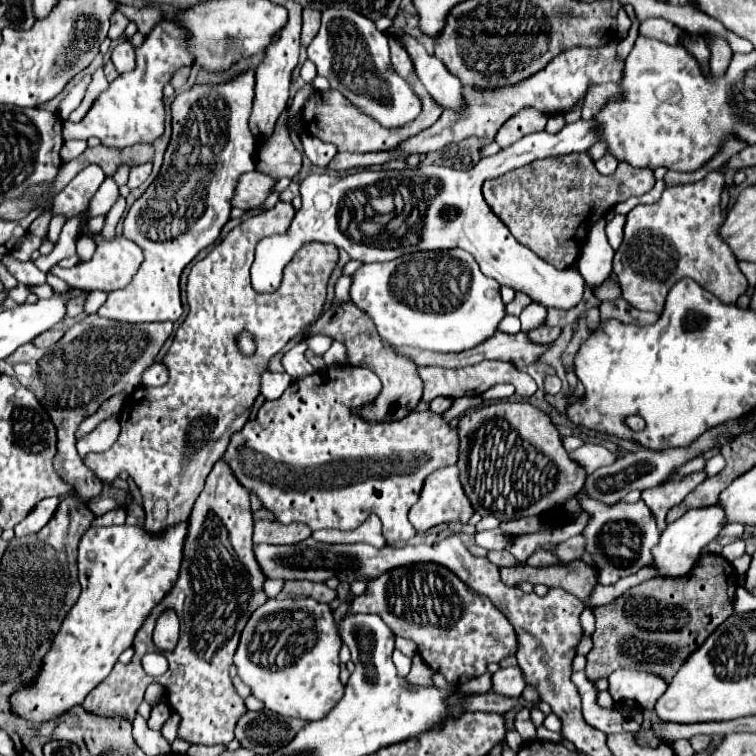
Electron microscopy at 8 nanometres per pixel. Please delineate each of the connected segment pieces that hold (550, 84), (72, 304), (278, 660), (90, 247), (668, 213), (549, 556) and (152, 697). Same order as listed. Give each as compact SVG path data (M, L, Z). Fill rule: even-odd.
M612 40L610 44L598 46L598 48L570 48L566 52L560 52L554 60L550 60L550 64L546 68L542 68L542 72L536 72L534 76L530 76L530 80L522 80L522 84L514 84L514 86L506 86L506 88L492 88L492 90L484 90L484 88L462 88L462 96L466 100L466 108L462 108L462 112L454 112L444 110L440 120L422 130L420 134L412 136L410 140L402 142L398 148L390 150L390 152L374 152L374 154L336 154L334 160L328 164L328 170L348 170L348 168L368 168L368 166L380 166L386 164L390 160L390 156L394 156L396 150L400 152L410 152L410 154L422 154L422 152L434 152L434 150L442 150L448 144L456 144L468 136L478 136L478 138L490 138L494 140L496 132L500 130L500 126L510 118L516 116L520 110L524 108L536 108L538 112L546 114L546 116L556 116L556 114L564 114L568 112L580 98L586 96L588 86L598 84L598 82L620 82L622 80L622 68L624 68L624 60L616 54L616 46L618 40Z
M84 291L79 297L71 299L67 304L67 316L75 317L83 312L85 297L88 291Z
M270 598L250 616L234 654L234 664L240 680L252 690L252 696L258 698L264 708L290 718L320 720L342 698L344 692L344 686L340 682L340 646L342 642L338 638L328 604L316 602L314 598Z
M79 237L76 241L76 251L77 254L84 254L84 258L86 258L86 262L91 260L95 250L96 250L96 244L94 240L90 237Z
M710 172L704 180L692 182L692 184L678 184L664 190L662 198L654 204L638 204L630 210L626 216L626 228L624 228L624 242L614 254L614 274L620 278L622 298L626 298L634 308L644 312L662 312L666 294L672 288L676 280L682 276L694 278L702 288L718 296L726 304L734 304L742 292L746 292L748 282L744 278L742 286L742 272L738 268L736 256L730 252L730 246L720 238L720 226L722 226L722 212L720 212L720 192L724 186L724 174L722 172Z
M536 550L530 558L528 558L528 566L552 566L552 564L558 564L558 556L554 556L552 552L546 552L546 550Z
M152 683L146 689L144 700L148 703L161 702L163 697L163 687L158 683Z

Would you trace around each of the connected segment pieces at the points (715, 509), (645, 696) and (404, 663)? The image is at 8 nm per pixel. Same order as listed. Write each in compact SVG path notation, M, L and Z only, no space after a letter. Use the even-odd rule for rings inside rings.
M720 504L688 510L676 522L668 524L668 528L662 532L660 544L654 548L654 564L658 566L658 570L662 574L668 574L668 576L684 576L684 574L688 574L690 568L698 562L700 550L708 542L712 542L726 524L728 524L728 520L726 520Z
M616 670L608 676L608 692L612 700L616 704L630 700L642 710L652 710L666 688L668 686L660 676L638 670Z
M394 650L394 656L392 656L392 660L394 660L394 666L396 666L396 670L398 670L398 674L400 674L400 676L406 676L406 674L410 672L412 658L404 656L400 650Z

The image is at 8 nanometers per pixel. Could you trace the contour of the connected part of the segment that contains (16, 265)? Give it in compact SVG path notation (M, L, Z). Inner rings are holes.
M11 254L5 255L2 262L4 262L10 274L20 284L34 286L34 284L44 284L46 282L46 274L40 272L32 262L20 262L20 260L16 260Z

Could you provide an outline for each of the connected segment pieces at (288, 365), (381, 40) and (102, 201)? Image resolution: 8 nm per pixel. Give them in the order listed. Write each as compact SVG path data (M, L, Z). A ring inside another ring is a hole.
M300 340L294 348L290 348L286 354L284 354L284 358L282 358L282 366L284 366L284 370L294 378L294 380L298 380L298 378L304 378L304 376L310 376L312 372L314 372L314 368L308 364L308 360L304 358L304 352L306 352L306 342L304 340Z
M326 8L322 12L322 28L308 46L308 60L316 64L318 74L328 78L334 90L342 92L362 114L378 120L384 128L400 128L422 112L416 92L390 64L386 34L378 32L374 22L356 10Z
M106 178L104 184L100 186L100 190L96 192L96 196L90 202L88 208L88 216L100 216L100 214L108 214L108 210L114 206L114 202L118 200L120 192L118 192L118 184L112 178Z

